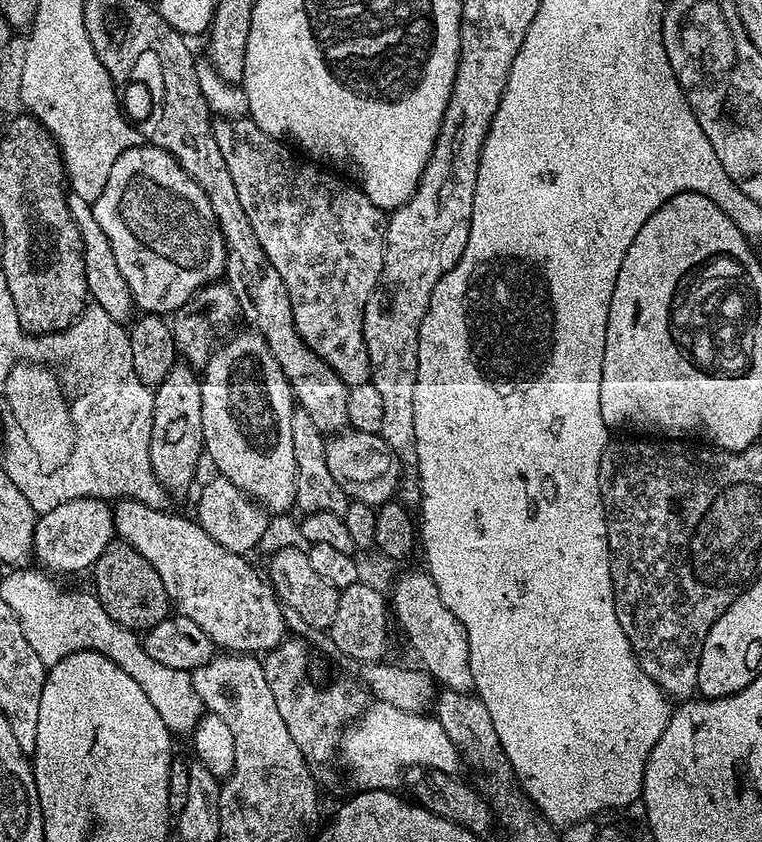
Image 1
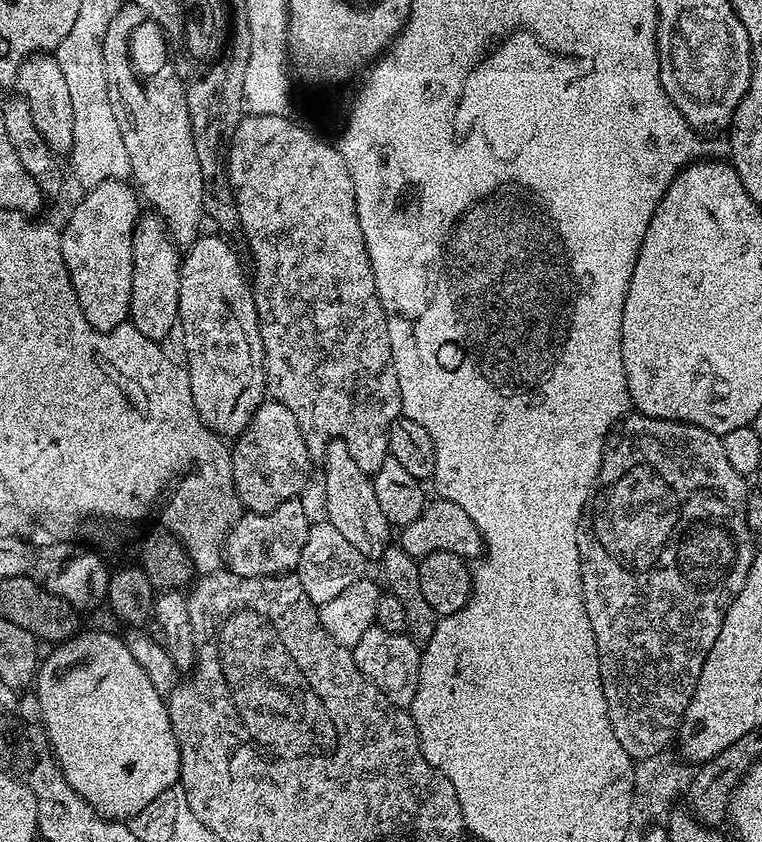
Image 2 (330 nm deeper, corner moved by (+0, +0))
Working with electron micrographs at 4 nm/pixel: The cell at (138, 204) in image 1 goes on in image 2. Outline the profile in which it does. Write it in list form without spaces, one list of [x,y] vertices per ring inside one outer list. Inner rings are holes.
[[[107,180],[87,189],[83,195],[80,205],[69,214],[68,225],[60,232],[62,258],[86,322],[90,322],[90,326],[97,332],[109,332],[129,319],[128,307],[132,289],[132,235],[136,229],[136,221],[142,215],[141,201],[138,199],[137,189],[123,180]]]

